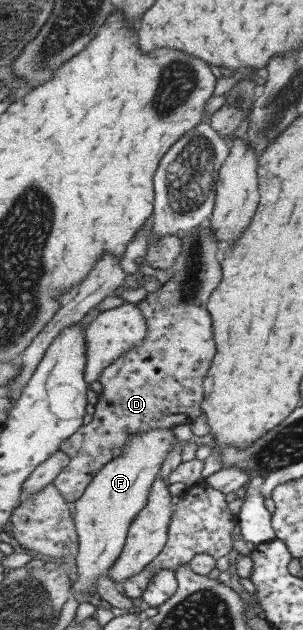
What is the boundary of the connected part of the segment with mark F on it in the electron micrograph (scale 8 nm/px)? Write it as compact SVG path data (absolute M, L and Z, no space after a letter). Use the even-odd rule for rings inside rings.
M171 428L139 432L126 443L123 453L105 464L88 483L83 495L75 502L74 524L79 547L76 557L78 576L73 591L93 594L96 579L108 575L108 569L122 552L131 522L147 505L151 486L176 443L181 442Z

